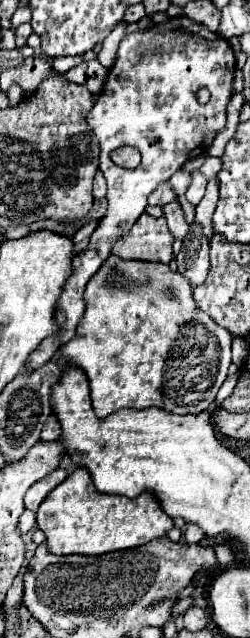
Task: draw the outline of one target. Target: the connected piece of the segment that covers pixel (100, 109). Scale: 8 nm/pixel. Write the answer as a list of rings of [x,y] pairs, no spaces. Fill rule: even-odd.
[[[188,17],[170,19],[148,31],[134,31],[122,39],[116,65],[110,69],[104,89],[88,113],[88,125],[100,139],[100,171],[108,183],[108,211],[92,233],[88,247],[74,259],[74,273],[66,279],[54,315],[58,325],[56,333],[46,337],[38,349],[30,353],[24,373],[40,369],[74,337],[76,325],[84,315],[82,295],[88,279],[106,261],[112,245],[124,237],[144,213],[148,193],[154,191],[156,185],[168,181],[190,157],[194,157],[198,147],[202,147],[204,153],[212,145],[216,133],[226,125],[234,65],[234,51],[228,41]],[[200,87],[208,87],[210,91],[210,101],[206,105],[200,105],[196,99]],[[124,145],[136,147],[142,153],[138,169],[124,169],[112,163],[110,153]]]

